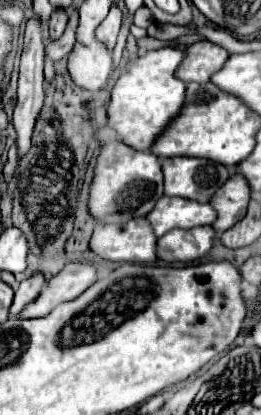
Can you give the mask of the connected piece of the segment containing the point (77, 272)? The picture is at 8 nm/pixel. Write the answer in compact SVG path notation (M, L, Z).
M70 262L54 278L50 278L36 300L24 306L20 318L40 318L46 316L56 304L74 300L88 286L96 282L96 268L92 264Z

